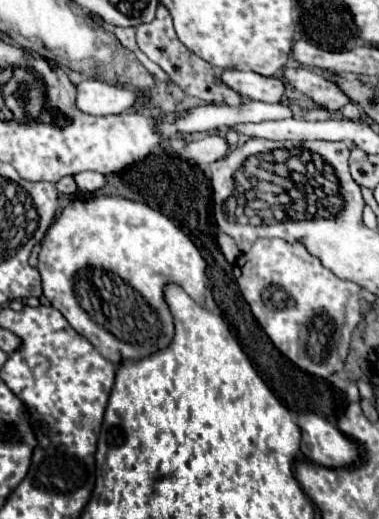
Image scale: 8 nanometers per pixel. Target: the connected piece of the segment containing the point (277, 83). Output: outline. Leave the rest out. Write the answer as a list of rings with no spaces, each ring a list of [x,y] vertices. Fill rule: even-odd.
[[[224,70],[218,80],[238,92],[246,100],[262,100],[262,102],[280,102],[284,96],[284,82],[274,76],[260,76],[256,72],[242,70]]]

